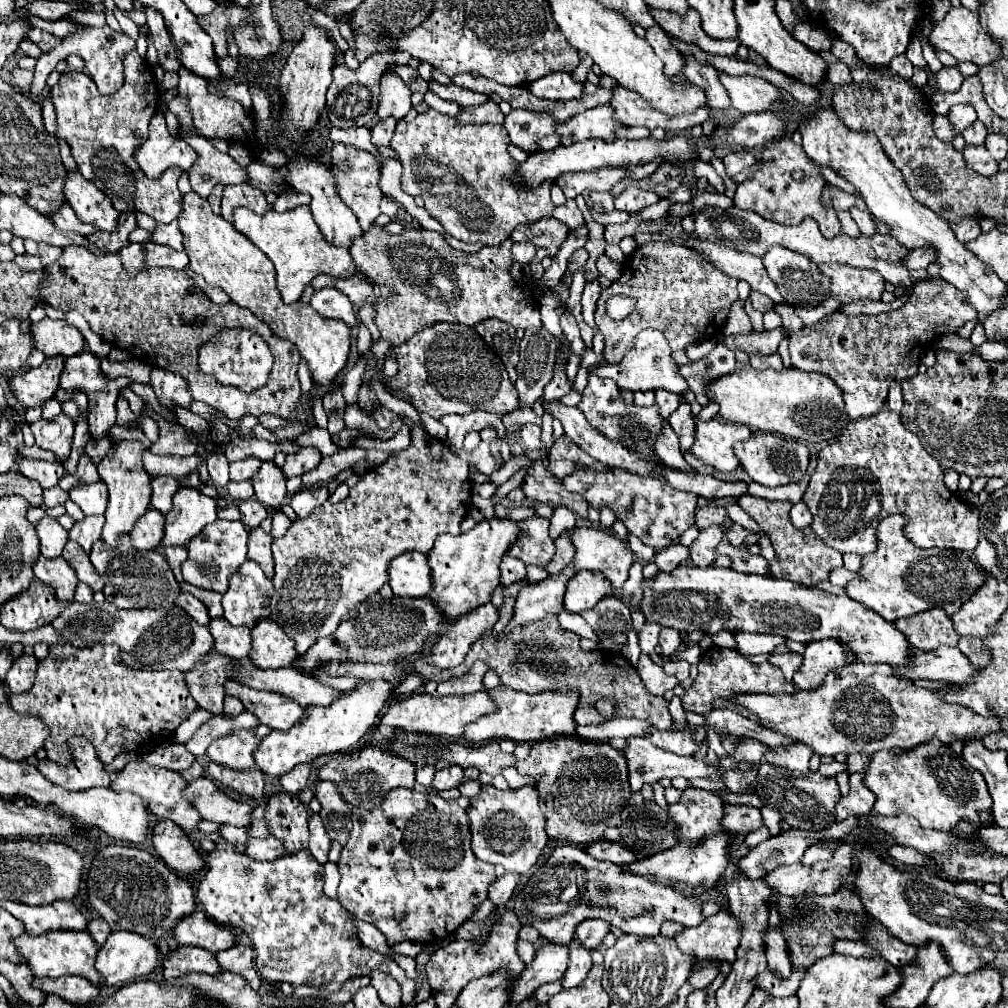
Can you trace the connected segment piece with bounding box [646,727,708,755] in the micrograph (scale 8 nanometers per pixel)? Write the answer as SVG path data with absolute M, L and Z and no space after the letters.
M688 727L686 731L658 731L658 729L650 729L646 739L650 739L654 745L670 751L670 753L676 753L676 755L694 755L704 743L708 741L702 741L702 743L694 743L692 741L692 731L694 727Z

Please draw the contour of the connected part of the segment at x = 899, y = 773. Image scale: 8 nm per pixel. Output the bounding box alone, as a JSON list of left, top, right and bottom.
[864,741,992,831]

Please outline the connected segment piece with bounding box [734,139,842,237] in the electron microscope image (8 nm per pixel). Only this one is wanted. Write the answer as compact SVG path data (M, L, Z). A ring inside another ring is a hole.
M778 139L778 143L770 143L766 151L762 151L762 159L768 161L766 167L756 171L748 181L740 183L734 195L734 205L744 211L754 211L768 221L782 223L782 225L800 225L806 217L814 219L820 227L824 237L838 237L842 235L842 225L836 211L826 211L820 205L820 191L824 187L824 179L818 167L806 157L800 145L792 143L792 139ZM802 169L806 173L804 181L794 181L792 171ZM768 171L772 177L768 177Z

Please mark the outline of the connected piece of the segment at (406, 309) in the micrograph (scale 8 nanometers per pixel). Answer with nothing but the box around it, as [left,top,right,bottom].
[350,225,542,345]

